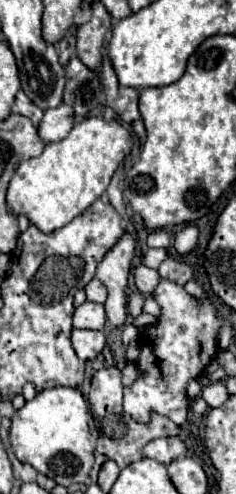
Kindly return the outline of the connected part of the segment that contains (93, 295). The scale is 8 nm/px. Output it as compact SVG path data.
M96 277L84 287L84 291L86 291L88 301L94 301L94 303L104 303L106 301L106 287Z

